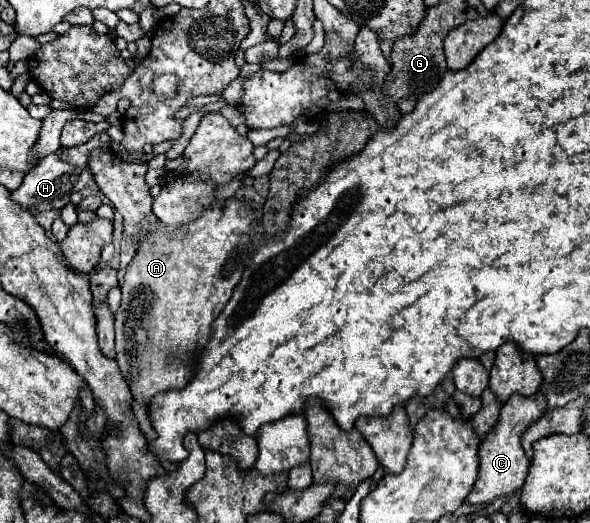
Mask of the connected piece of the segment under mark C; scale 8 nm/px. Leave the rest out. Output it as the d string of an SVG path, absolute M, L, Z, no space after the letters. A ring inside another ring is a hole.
M512 395L500 409L498 423L492 427L492 431L486 435L486 439L480 443L480 471L478 479L474 483L474 489L466 497L466 503L470 505L488 505L498 497L506 497L514 491L518 491L524 485L524 479L528 475L530 461L524 455L524 449L520 445L520 435L524 429L536 421L544 413L544 395L532 395L532 397L522 397L522 395Z

